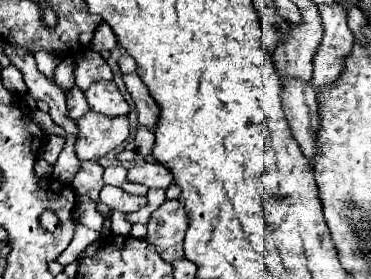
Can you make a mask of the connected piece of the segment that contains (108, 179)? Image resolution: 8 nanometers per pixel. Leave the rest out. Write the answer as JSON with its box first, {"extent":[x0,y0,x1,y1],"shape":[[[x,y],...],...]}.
{"extent":[103,166,127,186],"shape":[[[109,166],[103,172],[103,182],[105,184],[113,184],[113,186],[121,186],[125,182],[125,174],[127,174],[127,168],[123,168],[123,166]]]}

